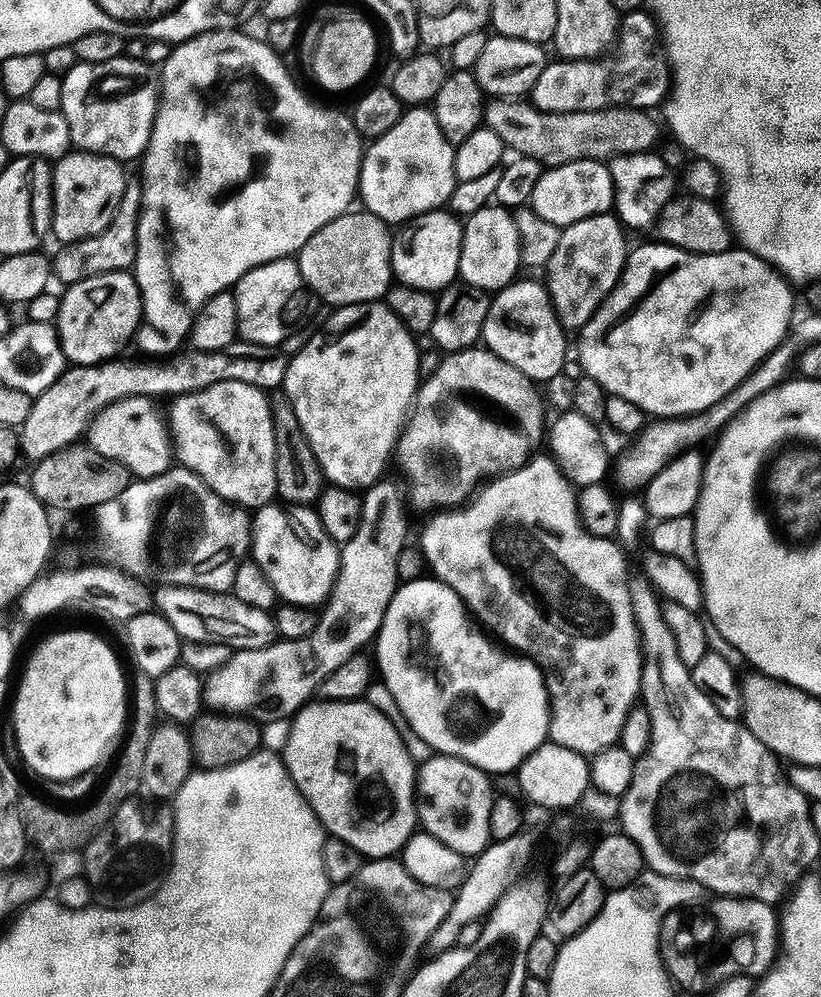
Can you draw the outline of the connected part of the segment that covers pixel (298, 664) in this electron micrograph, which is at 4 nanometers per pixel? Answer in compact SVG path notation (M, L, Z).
M377 482L363 493L360 525L358 530L354 530L354 538L347 540L340 548L340 569L336 575L336 585L332 587L332 594L323 605L324 613L319 613L316 629L297 640L280 638L264 648L241 648L233 651L227 662L207 673L202 680L203 703L207 707L209 704L213 713L243 718L250 714L252 720L264 726L275 720L287 721L319 693L324 679L334 674L334 670L338 670L342 662L346 662L346 658L367 649L375 641L386 614L386 606L390 606L390 598L394 598L398 587L398 554L402 554L407 541L404 539L408 536L408 524L404 521L406 506L402 501L401 489L399 492L394 485L384 483Z

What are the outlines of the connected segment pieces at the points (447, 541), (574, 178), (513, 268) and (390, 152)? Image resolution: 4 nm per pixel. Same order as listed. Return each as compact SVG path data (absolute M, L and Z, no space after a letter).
M551 455L539 456L529 460L523 468L517 468L515 472L509 472L501 478L495 479L491 483L493 485L482 496L477 495L467 506L461 507L459 510L446 510L435 515L432 518L434 520L429 522L424 533L421 534L418 547L424 554L431 575L435 579L441 580L446 586L450 586L450 590L454 590L454 594L460 596L461 602L469 613L493 637L501 636L505 640L503 643L509 649L532 660L536 667L544 673L548 686L548 740L558 746L566 746L566 750L581 752L584 757L588 758L604 748L613 747L619 741L620 731L626 722L626 714L641 695L640 634L636 630L636 615L630 606L630 594L628 593L630 569L624 565L624 552L619 548L621 545L615 539L591 536L585 528L581 527L580 512L576 509L577 489L572 481L564 477L564 473L560 471Z
M575 160L556 168L545 167L538 178L538 186L534 186L530 206L540 217L546 218L546 222L554 222L561 229L582 222L582 218L611 213L615 198L616 187L605 161Z
M489 206L480 208L474 214L470 214L463 221L462 227L462 250L460 251L460 275L459 279L470 286L478 286L486 293L495 294L501 288L513 283L517 279L516 271L522 268L520 258L520 239L518 238L518 228L514 226L514 218L509 209L499 206Z
M409 107L397 124L390 126L386 134L375 137L369 144L372 145L369 148L367 145L360 162L358 196L361 201L364 199L363 207L378 218L382 218L385 224L399 225L401 222L421 216L423 212L439 209L451 201L452 191L458 183L454 174L454 145L444 137L442 130L438 130L438 122L431 107Z

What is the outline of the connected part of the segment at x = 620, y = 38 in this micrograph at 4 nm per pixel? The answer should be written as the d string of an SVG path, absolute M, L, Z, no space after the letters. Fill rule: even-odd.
M644 10L623 13L618 35L607 54L591 60L553 61L545 63L530 93L530 102L543 112L585 112L613 106L652 110L667 97L670 87L670 69L662 55L658 25Z

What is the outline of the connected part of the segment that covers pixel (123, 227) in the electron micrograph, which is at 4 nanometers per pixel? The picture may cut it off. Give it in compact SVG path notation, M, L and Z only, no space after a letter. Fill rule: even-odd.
M132 178L125 183L122 202L116 211L116 217L102 230L102 234L63 245L60 253L50 260L50 272L61 280L61 285L77 284L91 276L107 272L122 272L131 269L136 263L136 235L140 217L140 181Z

